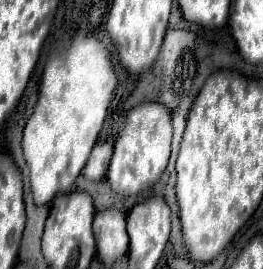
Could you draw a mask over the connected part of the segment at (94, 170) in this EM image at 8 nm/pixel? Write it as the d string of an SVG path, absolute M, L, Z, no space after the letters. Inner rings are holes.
M98 142L82 170L84 178L88 180L102 180L106 178L106 172L108 172L108 164L110 164L110 158L112 158L112 144L110 142Z

